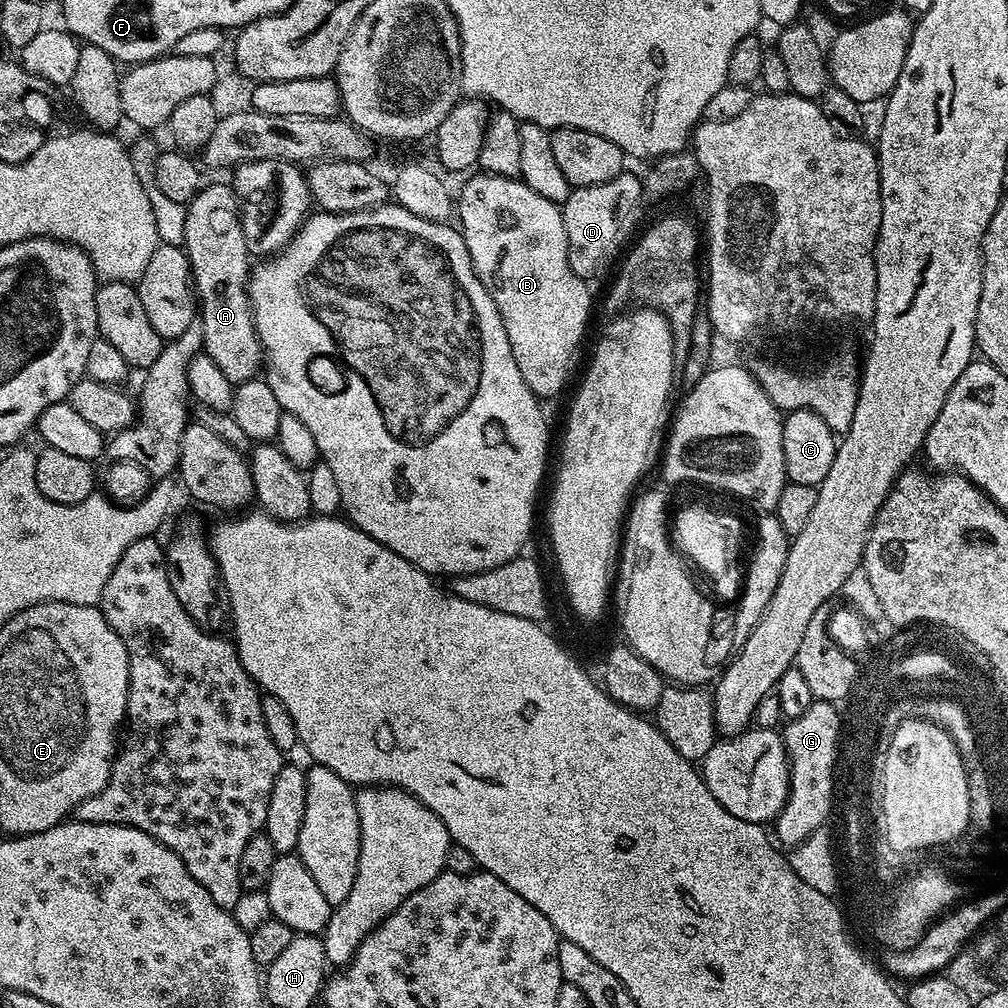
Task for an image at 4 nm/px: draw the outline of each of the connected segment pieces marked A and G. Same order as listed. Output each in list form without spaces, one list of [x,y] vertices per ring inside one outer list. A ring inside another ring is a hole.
[[[228,182],[205,183],[187,209],[184,248],[192,267],[198,319],[204,339],[203,355],[214,358],[222,374],[226,374],[234,386],[257,379],[262,372],[264,348],[256,333],[252,300],[248,296],[250,253],[235,191]]]
[[[813,699],[806,714],[788,720],[783,725],[785,754],[788,755],[788,800],[774,821],[774,827],[776,827],[774,836],[781,845],[800,844],[810,834],[814,834],[814,830],[825,827],[829,823],[827,820],[830,820],[833,815],[834,794],[829,789],[831,784],[829,768],[831,768],[832,753],[835,748],[836,716],[840,711],[841,709],[833,701]]]

